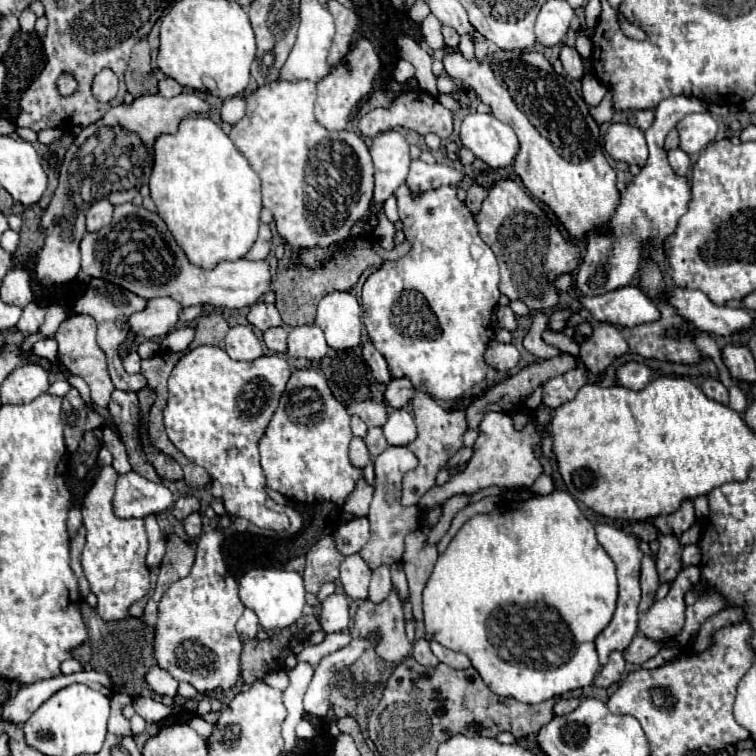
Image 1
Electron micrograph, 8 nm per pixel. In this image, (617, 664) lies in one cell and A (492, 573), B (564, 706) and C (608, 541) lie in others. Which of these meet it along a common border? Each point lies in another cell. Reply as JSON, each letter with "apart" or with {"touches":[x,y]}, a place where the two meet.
{"A":{"touches":[595,675]},"B":"apart","C":{"touches":[609,655]}}

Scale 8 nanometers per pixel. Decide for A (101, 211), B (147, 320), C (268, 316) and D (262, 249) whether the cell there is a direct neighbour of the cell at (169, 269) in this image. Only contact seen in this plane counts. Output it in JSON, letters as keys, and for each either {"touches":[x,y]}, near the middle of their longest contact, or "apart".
{"A":{"touches":[105,225]},"B":{"touches":[168,297]},"C":{"touches":[253,303]},"D":{"touches":[254,260]}}

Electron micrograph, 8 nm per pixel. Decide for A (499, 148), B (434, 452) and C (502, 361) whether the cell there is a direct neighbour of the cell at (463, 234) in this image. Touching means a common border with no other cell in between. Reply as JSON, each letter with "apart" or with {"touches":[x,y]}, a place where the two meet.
{"A":"apart","B":{"touches":[429,395]},"C":{"touches":[483,355]}}

